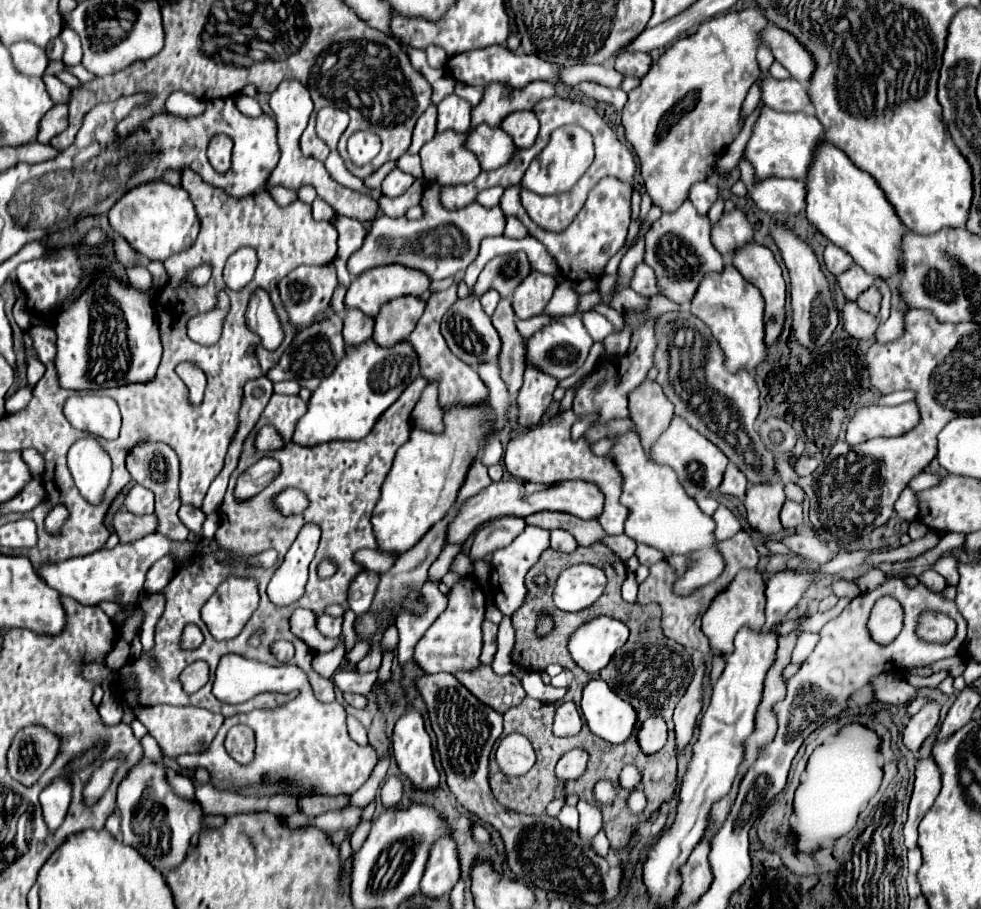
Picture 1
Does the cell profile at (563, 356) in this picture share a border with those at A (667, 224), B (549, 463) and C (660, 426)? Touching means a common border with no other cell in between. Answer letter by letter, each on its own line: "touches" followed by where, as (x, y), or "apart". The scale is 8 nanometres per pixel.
A: apart
B: apart
C: apart

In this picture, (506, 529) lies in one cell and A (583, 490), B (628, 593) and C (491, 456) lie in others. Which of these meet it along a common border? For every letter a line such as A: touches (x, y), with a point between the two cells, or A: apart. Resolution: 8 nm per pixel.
A: touches (499, 517)
B: apart
C: apart

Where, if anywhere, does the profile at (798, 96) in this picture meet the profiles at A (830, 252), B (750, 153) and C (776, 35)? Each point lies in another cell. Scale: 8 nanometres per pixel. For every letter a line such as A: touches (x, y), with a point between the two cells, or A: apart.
A: apart
B: touches (784, 111)
C: touches (798, 80)

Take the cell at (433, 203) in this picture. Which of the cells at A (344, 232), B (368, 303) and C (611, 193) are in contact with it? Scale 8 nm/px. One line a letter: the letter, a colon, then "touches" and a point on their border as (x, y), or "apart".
A: touches (354, 252)
B: touches (396, 262)
C: touches (502, 211)

